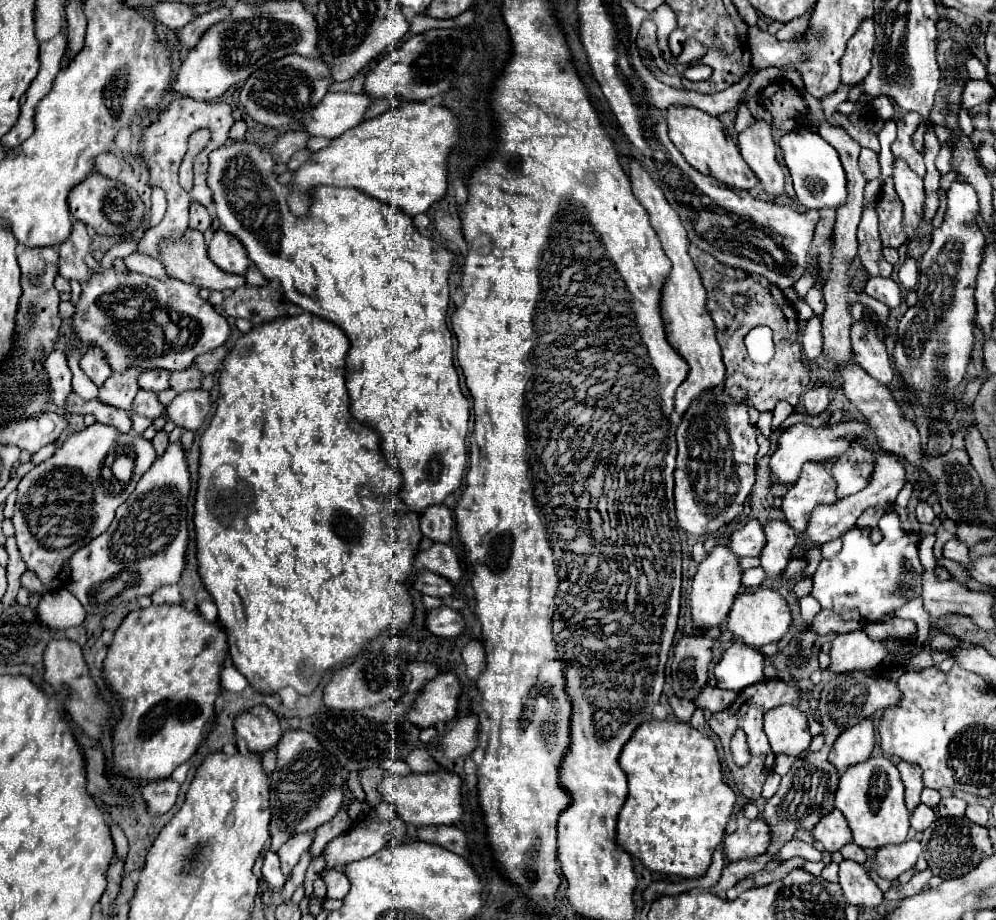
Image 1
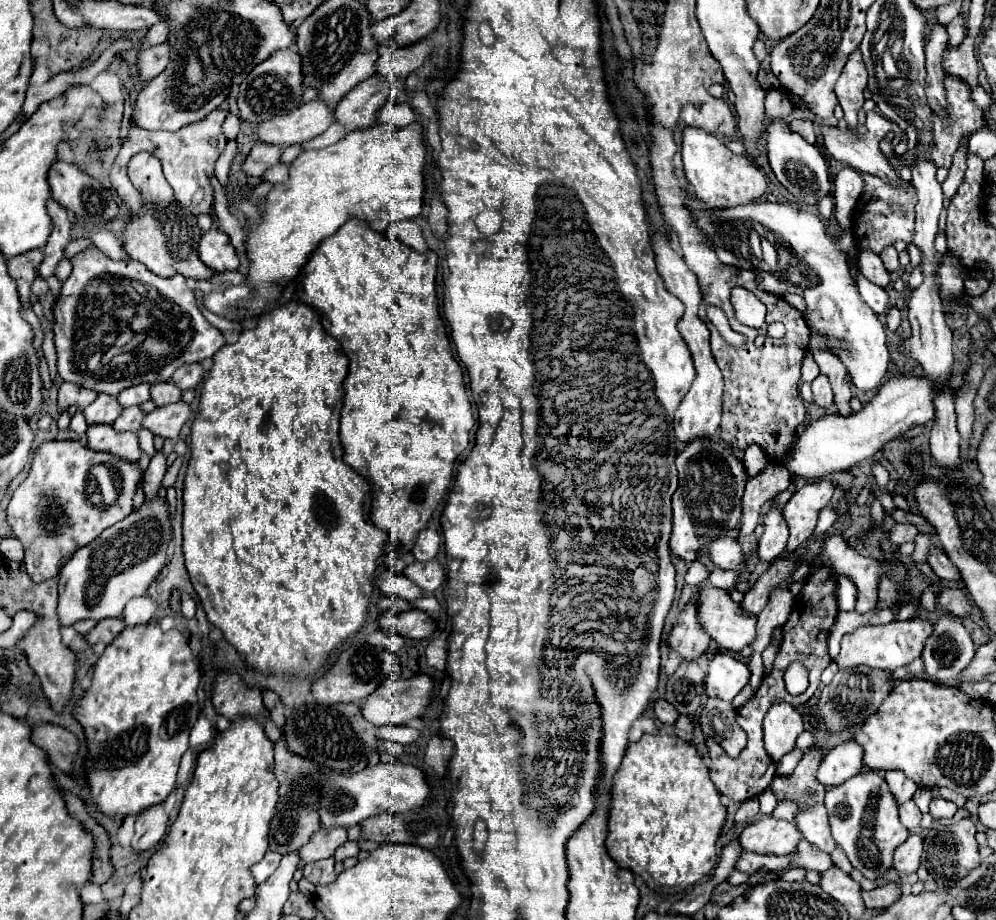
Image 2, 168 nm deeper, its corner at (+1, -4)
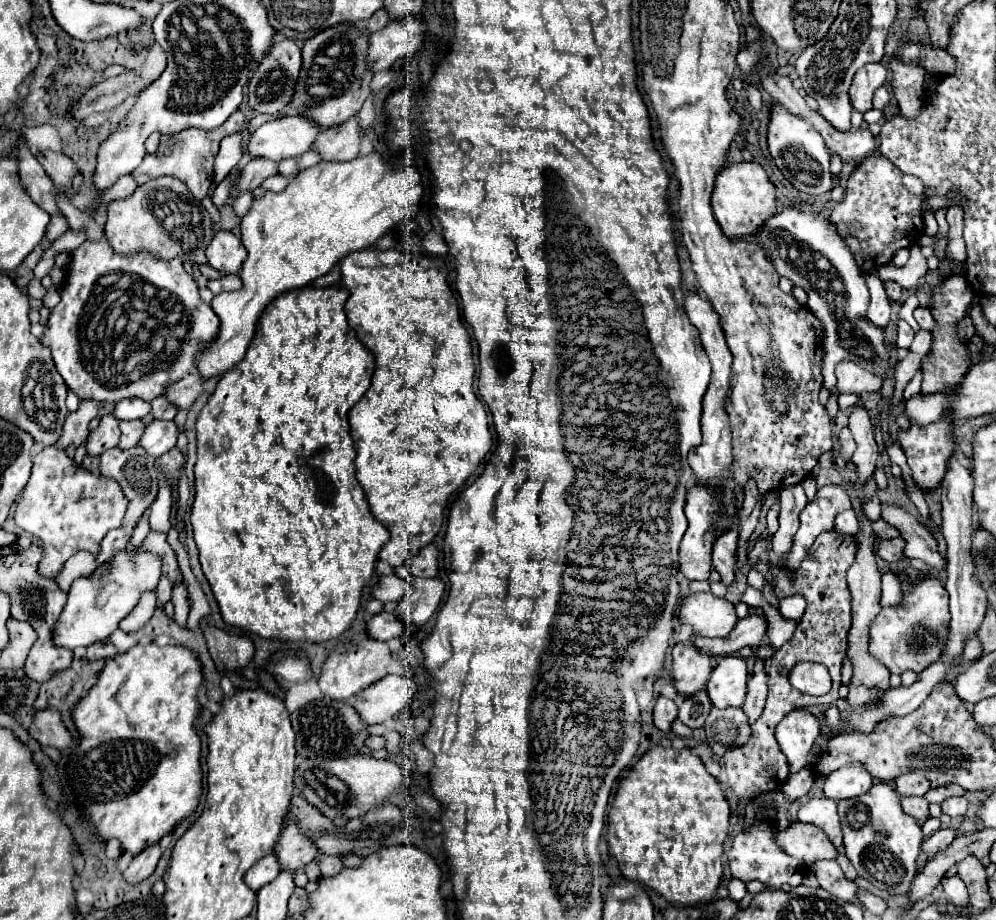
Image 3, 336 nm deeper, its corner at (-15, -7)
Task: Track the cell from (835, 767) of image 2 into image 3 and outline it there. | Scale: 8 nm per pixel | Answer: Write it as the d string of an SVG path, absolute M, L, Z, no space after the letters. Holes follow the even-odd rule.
M852 762L828 774L824 784L824 794L832 800L854 798L868 792L872 784L874 784L874 778L864 768L864 764Z

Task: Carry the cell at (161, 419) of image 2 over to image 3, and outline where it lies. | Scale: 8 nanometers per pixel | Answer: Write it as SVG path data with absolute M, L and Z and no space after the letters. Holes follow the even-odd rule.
M154 420L152 424L146 426L144 436L140 438L140 446L148 450L150 456L158 458L176 446L178 434L180 434L180 428L176 426L174 420Z

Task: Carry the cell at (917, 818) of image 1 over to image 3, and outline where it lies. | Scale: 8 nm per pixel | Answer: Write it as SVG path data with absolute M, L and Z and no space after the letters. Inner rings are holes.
M900 798L902 800L902 808L906 814L914 816L916 820L928 820L928 800L926 798Z

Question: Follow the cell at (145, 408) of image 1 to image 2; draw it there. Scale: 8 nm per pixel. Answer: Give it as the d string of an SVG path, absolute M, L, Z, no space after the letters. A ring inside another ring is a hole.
M128 407L120 413L120 417L114 421L114 429L116 431L132 431L136 433L140 429L140 423L144 419L144 413L138 407Z

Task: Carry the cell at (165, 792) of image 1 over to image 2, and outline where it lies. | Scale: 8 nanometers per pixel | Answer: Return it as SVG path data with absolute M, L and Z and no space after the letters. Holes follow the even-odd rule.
M154 805L152 809L146 809L136 819L136 833L134 833L134 839L132 839L130 847L136 853L148 851L166 833L166 823L168 823L168 817L166 817L162 805Z

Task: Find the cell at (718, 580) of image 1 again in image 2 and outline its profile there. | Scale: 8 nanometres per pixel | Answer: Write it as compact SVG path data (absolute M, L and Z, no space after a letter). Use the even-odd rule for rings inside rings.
M698 593L690 599L690 603L678 615L678 623L672 627L666 643L670 651L676 651L678 657L688 663L702 657L710 647L710 637L698 625L698 609L696 609Z

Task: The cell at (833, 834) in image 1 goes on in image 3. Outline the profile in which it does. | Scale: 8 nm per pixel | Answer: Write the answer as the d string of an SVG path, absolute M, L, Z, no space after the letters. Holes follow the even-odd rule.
M830 798L808 800L798 810L798 820L822 828L828 834L828 838L832 840L832 844L838 850L842 850L842 828L840 828L840 818L838 818L834 800L830 800Z

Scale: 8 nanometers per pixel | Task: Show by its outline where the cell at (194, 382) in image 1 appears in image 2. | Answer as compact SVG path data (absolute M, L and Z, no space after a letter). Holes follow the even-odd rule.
M154 383L152 385L152 393L150 393L150 399L158 405L158 407L164 407L168 403L176 403L180 399L182 391L178 387L174 387L172 383Z

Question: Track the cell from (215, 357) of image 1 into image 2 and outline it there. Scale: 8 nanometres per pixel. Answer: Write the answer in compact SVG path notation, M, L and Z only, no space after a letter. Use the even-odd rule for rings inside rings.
M198 363L184 365L184 367L176 369L176 373L172 375L172 383L182 391L194 389L202 379L204 379L204 371L202 371L202 365L198 365Z

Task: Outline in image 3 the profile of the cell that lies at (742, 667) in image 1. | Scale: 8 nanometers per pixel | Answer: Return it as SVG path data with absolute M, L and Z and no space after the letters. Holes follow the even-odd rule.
M726 656L712 670L712 676L706 684L708 696L716 708L744 706L748 692L748 666L740 656Z

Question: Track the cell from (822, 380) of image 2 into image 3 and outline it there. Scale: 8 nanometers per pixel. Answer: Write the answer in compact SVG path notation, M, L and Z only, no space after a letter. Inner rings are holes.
M840 362L836 366L836 388L838 392L850 392L850 394L862 394L862 392L878 392L882 386L882 380L878 376L872 376L872 372L856 366L854 362Z

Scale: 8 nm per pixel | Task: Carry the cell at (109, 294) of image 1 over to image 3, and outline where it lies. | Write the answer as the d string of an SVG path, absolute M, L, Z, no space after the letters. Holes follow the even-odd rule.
M86 240L82 246L78 246L76 250L72 250L72 262L68 266L68 276L66 276L66 282L64 282L64 288L62 288L62 300L58 306L54 306L50 310L50 318L48 318L48 332L44 334L42 342L52 350L52 358L54 358L54 364L58 368L58 372L62 374L66 386L76 392L76 396L82 400L82 398L92 398L92 400L98 400L100 404L104 402L120 402L124 398L132 398L132 396L138 396L142 400L154 400L156 396L164 394L164 390L174 384L176 380L184 378L186 374L194 372L196 370L196 354L200 354L204 348L208 348L212 344L212 340L216 340L218 332L220 332L220 320L216 316L216 312L202 302L200 294L198 294L198 284L194 282L194 278L184 270L182 262L180 260L170 260L170 262L164 262L164 260L156 260L154 256L142 252L142 254L132 254L132 256L122 256L118 252L112 250L112 246L108 244L108 240L100 240L100 242L90 242ZM140 330L146 330L150 332L150 342L152 338L160 338L160 350L138 350L136 342L138 340L138 332Z

